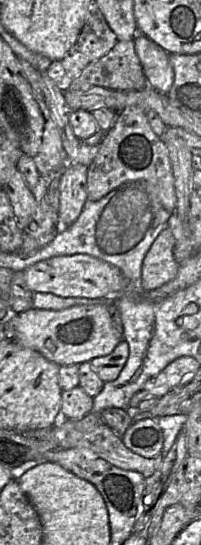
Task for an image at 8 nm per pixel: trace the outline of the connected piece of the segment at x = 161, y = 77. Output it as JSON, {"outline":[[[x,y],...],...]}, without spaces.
{"outline":[[[145,35],[132,39],[135,50],[147,79],[148,87],[167,94],[174,81],[170,54]]]}

